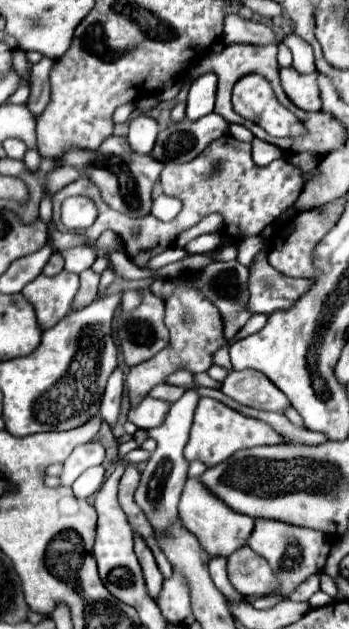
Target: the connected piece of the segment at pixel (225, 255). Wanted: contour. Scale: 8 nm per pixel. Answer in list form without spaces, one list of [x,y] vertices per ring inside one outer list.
[[[236,245],[226,246],[217,251],[210,253],[212,257],[217,261],[230,261],[236,259],[237,247]]]

